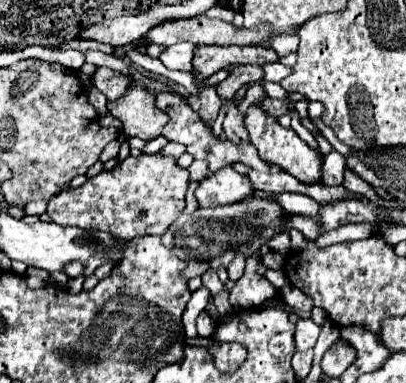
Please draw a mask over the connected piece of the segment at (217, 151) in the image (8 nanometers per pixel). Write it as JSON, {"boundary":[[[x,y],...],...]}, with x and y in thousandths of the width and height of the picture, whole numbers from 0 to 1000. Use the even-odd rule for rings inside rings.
{"boundary":[[[397,240],[387,245],[387,282],[397,282],[401,292],[416,298],[416,319],[406,324],[397,355],[406,355],[416,371],[441,371],[461,386],[461,402],[470,402],[480,418],[510,418],[515,428],[515,449],[534,449],[539,439],[549,439],[554,428],[608,428],[623,444],[667,444],[663,428],[653,428],[638,402],[633,386],[618,371],[599,371],[599,376],[574,376],[569,366],[544,366],[539,355],[525,350],[525,339],[495,313],[495,303],[461,272],[461,261],[451,251],[441,251],[436,240]]]}

